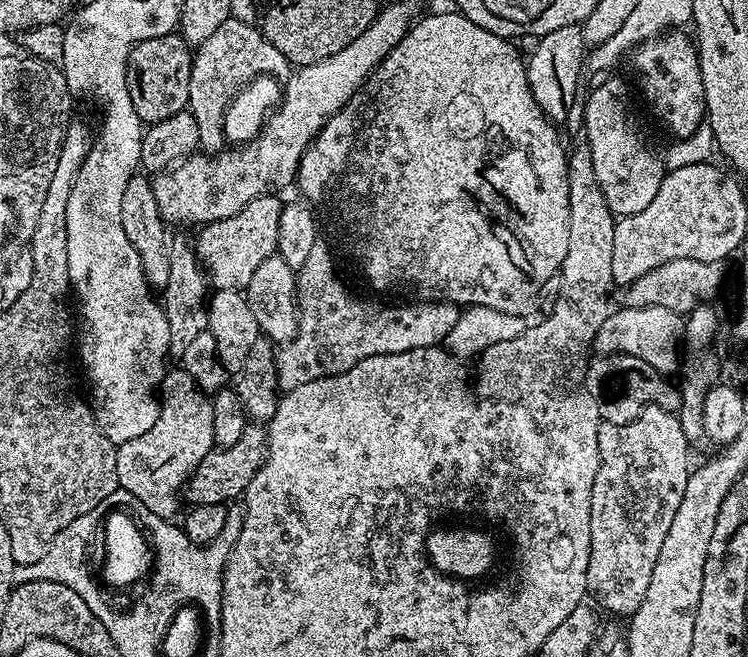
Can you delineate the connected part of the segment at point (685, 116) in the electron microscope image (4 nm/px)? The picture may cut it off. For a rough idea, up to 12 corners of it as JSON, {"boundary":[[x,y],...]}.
{"boundary":[[684,30],[630,59],[648,108],[676,140],[706,120],[700,54]]}

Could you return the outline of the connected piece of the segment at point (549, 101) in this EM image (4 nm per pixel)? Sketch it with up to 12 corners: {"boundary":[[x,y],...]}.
{"boundary":[[581,25],[535,41],[530,90],[553,122],[568,116],[586,64]]}

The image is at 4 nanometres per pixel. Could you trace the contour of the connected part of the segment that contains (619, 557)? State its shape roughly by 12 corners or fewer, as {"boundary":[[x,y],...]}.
{"boundary":[[653,404],[601,423],[591,599],[628,618],[686,494],[690,441]]}

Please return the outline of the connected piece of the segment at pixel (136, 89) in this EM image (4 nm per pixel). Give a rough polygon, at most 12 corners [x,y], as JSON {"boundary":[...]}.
{"boundary":[[179,34],[128,55],[145,125],[187,109],[193,49]]}

